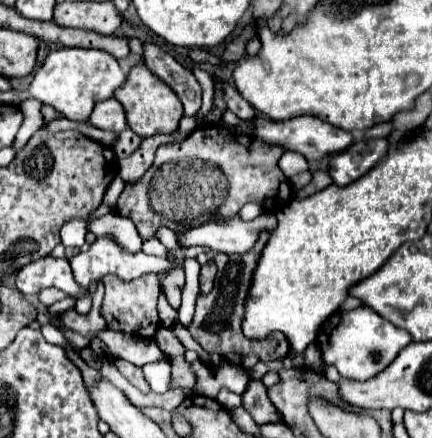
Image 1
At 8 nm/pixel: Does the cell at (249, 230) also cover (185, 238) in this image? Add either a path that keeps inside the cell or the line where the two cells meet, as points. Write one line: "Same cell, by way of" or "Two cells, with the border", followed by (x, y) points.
Same cell, by way of (217, 234)

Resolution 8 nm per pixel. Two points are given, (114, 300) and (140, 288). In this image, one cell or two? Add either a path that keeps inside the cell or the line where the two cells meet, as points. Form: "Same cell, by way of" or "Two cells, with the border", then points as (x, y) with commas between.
Same cell, by way of (130, 300)

